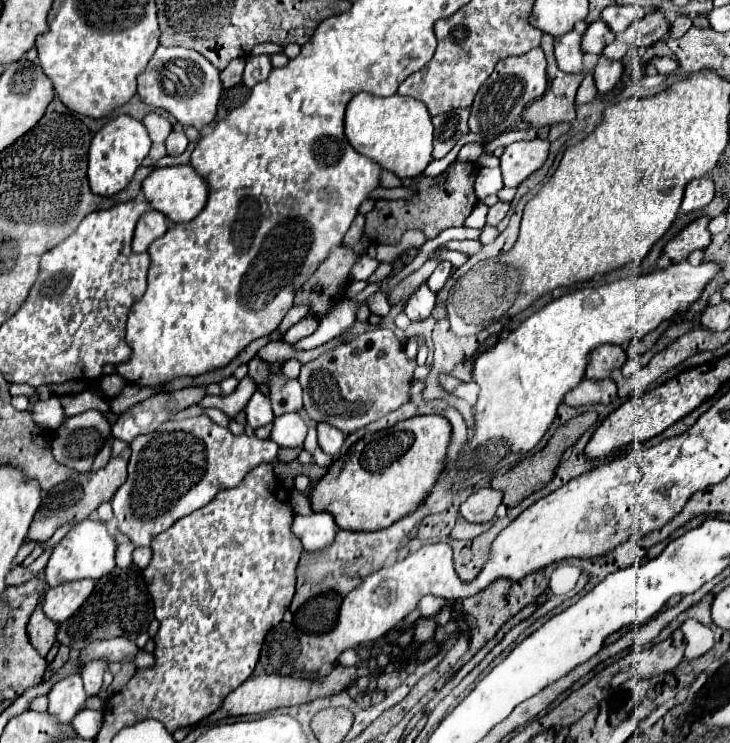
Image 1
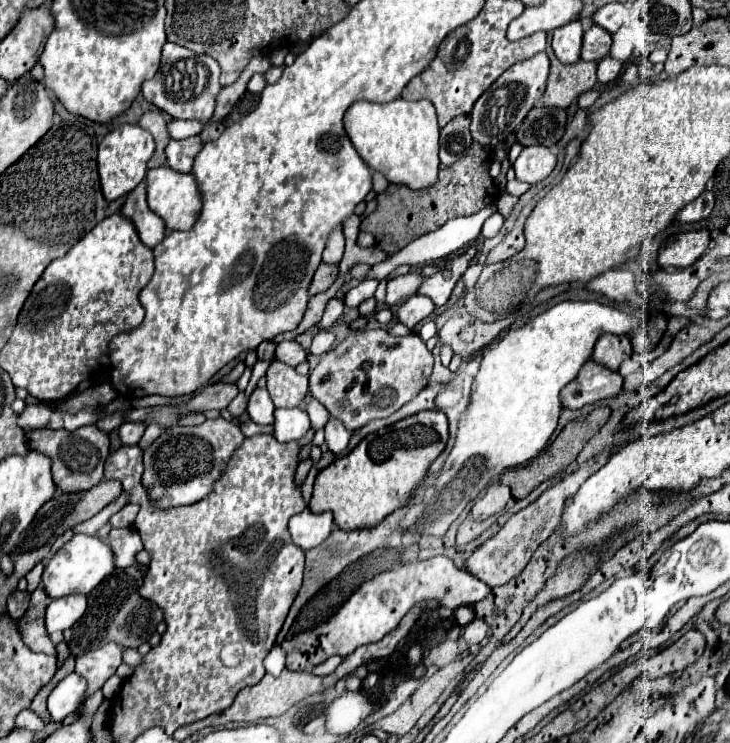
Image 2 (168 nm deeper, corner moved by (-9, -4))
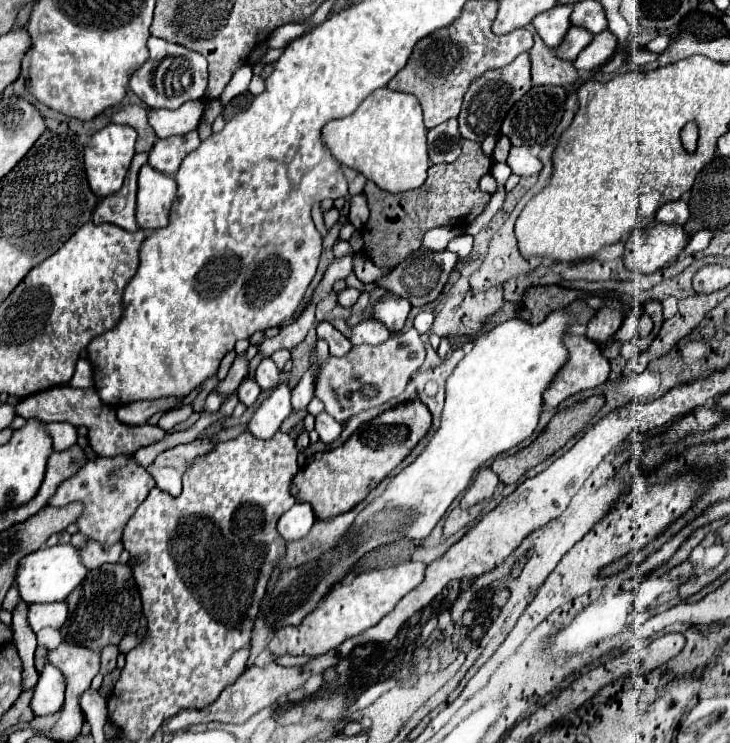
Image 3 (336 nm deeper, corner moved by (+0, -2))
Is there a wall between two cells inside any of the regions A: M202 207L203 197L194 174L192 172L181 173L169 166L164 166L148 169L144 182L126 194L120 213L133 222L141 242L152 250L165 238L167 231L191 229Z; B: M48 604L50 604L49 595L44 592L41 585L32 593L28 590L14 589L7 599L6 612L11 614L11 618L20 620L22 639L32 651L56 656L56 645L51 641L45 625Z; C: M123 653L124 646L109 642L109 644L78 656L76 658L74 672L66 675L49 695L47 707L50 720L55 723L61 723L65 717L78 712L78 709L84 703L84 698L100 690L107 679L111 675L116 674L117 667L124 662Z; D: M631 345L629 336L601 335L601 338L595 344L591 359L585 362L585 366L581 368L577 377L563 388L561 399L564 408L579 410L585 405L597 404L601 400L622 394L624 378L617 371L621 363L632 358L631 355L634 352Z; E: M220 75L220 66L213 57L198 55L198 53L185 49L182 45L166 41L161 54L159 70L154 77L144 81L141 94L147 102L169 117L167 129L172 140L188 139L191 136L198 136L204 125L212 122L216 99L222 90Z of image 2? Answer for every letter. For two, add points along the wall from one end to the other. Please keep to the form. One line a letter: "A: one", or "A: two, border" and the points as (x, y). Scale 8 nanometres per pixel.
A: two, border (145, 181), (146, 203), (164, 222), (167, 230)
B: two, border (31, 593), (28, 606), (20, 619)
C: two, border (74, 672), (77, 672), (86, 680), (86, 695)
D: two, border (591, 359), (604, 366), (616, 372)
E: two, border (169, 119), (194, 118), (204, 124)

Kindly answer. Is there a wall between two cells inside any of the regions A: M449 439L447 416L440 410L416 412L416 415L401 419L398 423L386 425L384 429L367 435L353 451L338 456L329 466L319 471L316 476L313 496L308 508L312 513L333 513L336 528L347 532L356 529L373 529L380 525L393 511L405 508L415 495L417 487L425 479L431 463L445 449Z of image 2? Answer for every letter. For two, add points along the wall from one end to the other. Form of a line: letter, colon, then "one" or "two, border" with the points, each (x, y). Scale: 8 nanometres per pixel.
A: one

